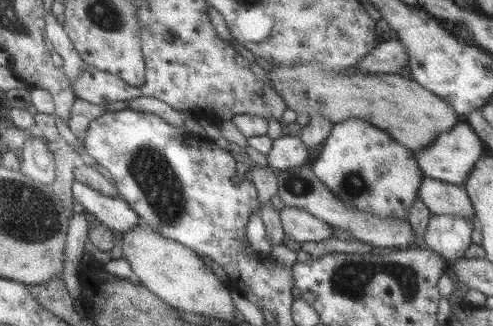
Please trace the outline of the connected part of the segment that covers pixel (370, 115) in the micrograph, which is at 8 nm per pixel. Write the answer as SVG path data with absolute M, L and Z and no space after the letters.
M302 63L292 66L278 65L273 66L267 71L275 92L284 100L286 107L295 111L299 115L309 116L323 116L329 122L337 124L350 118L357 118L370 122L373 126L389 133L395 141L401 145L408 147L411 151L421 151L421 148L431 145L441 133L451 131L457 125L458 117L455 110L445 102L445 100L437 97L437 95L424 89L413 78L403 77L401 74L390 73L372 73L356 71L354 73L328 72L321 69L314 63Z

